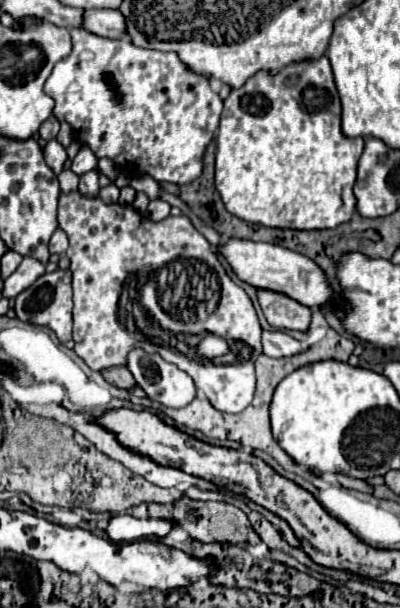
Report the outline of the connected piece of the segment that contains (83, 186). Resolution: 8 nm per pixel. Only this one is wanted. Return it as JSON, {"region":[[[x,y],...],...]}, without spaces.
{"region":[[[86,172],[80,176],[80,184],[78,184],[78,192],[86,198],[96,198],[100,186],[98,186],[98,172]]]}

